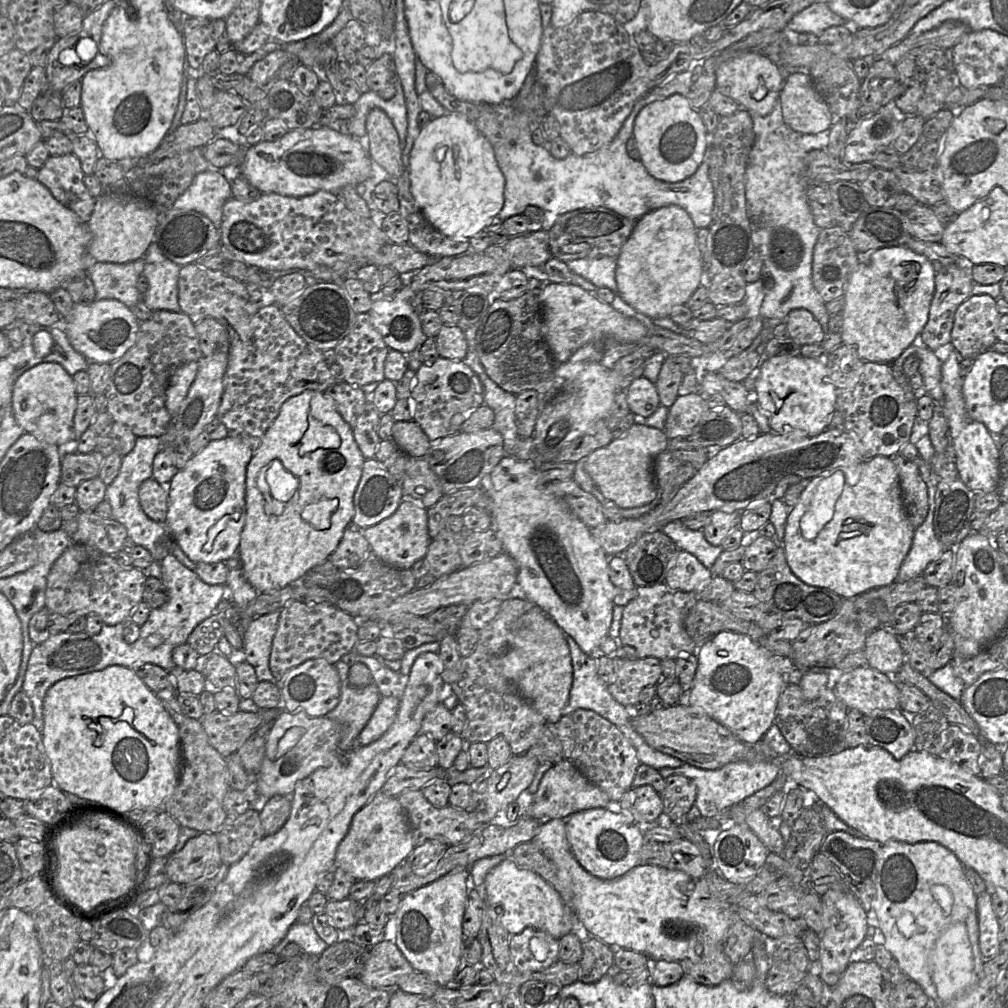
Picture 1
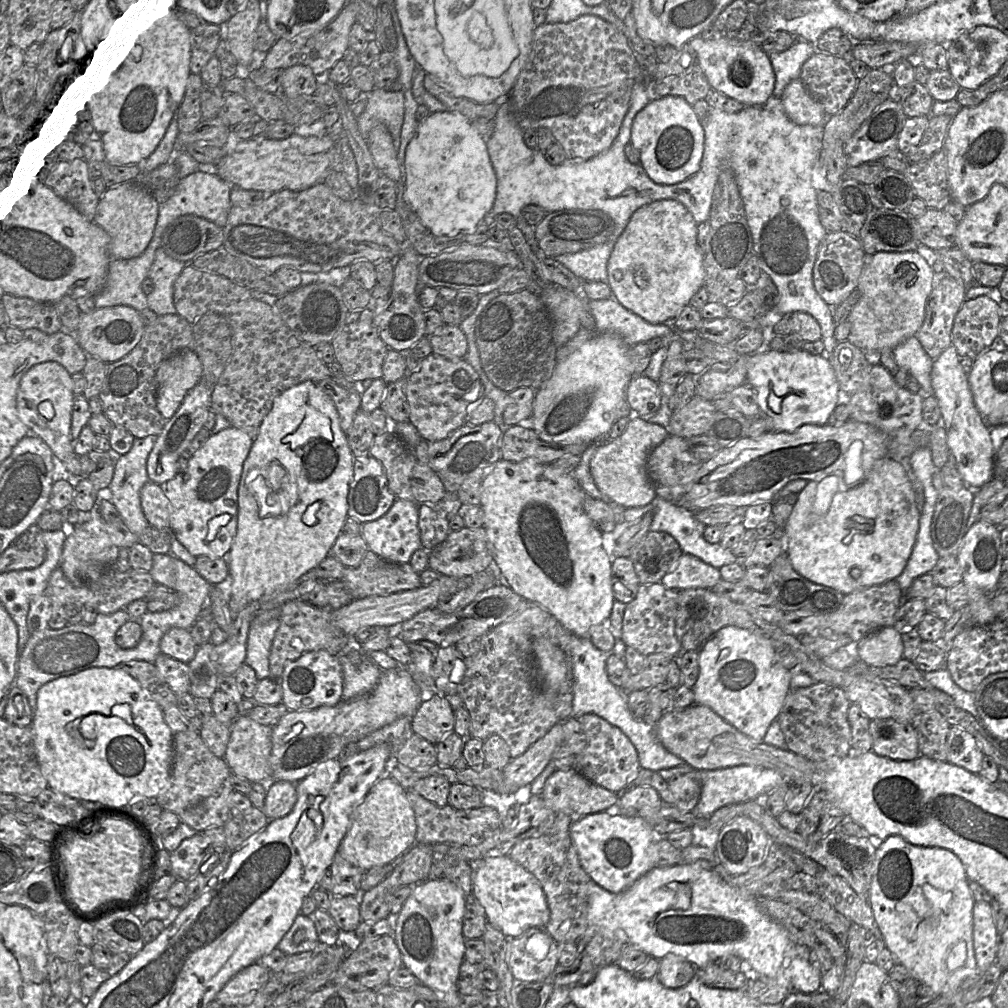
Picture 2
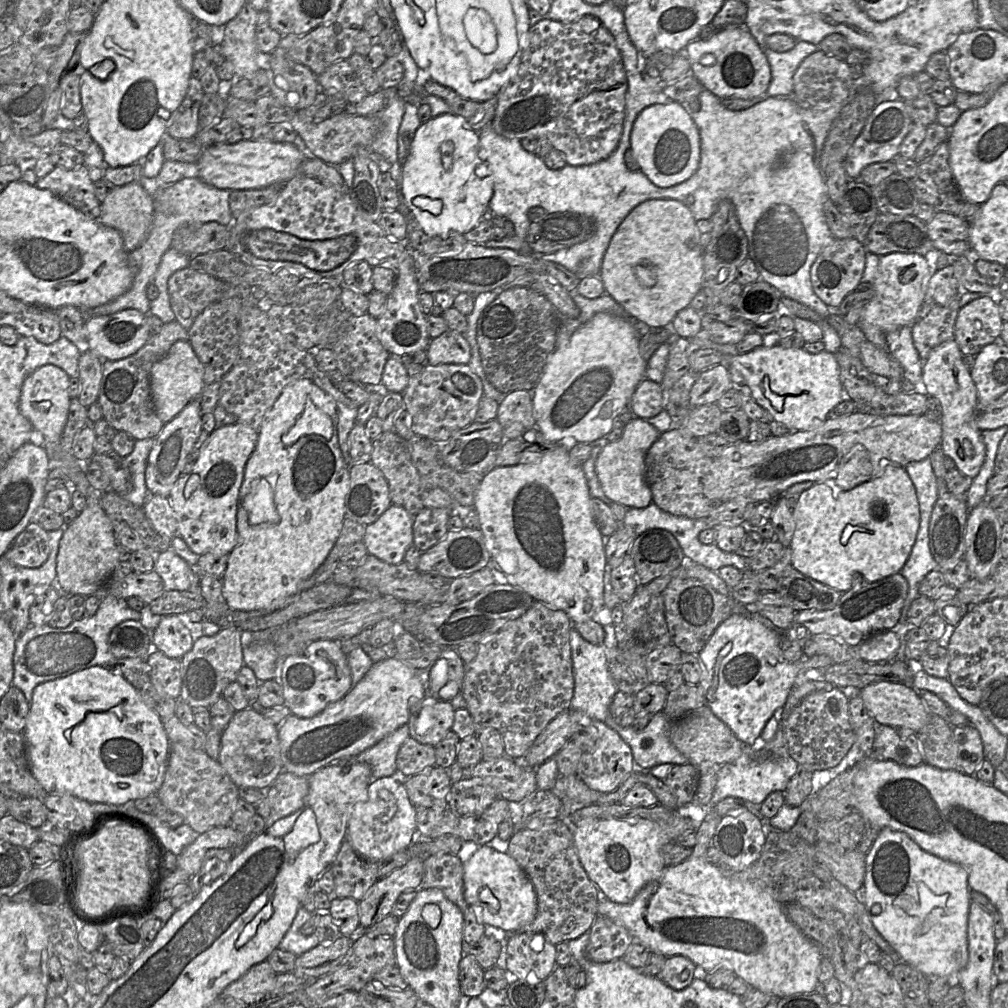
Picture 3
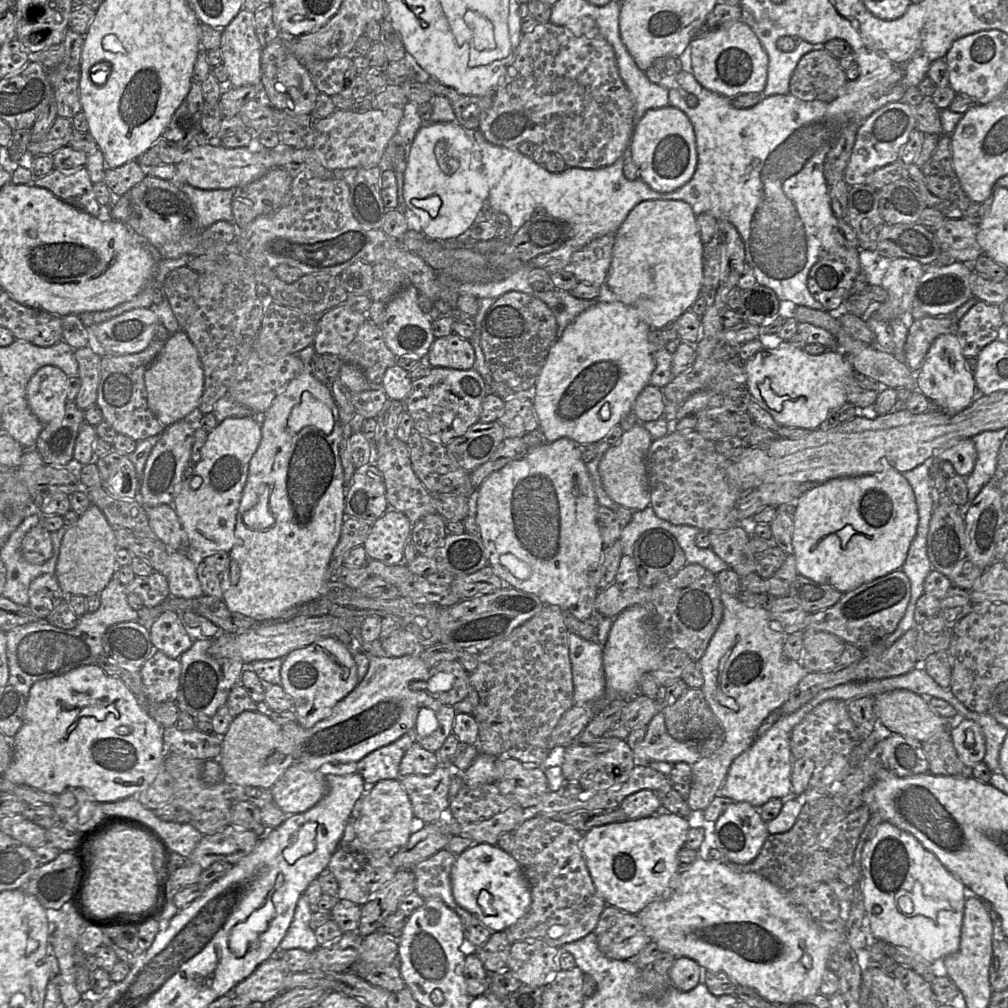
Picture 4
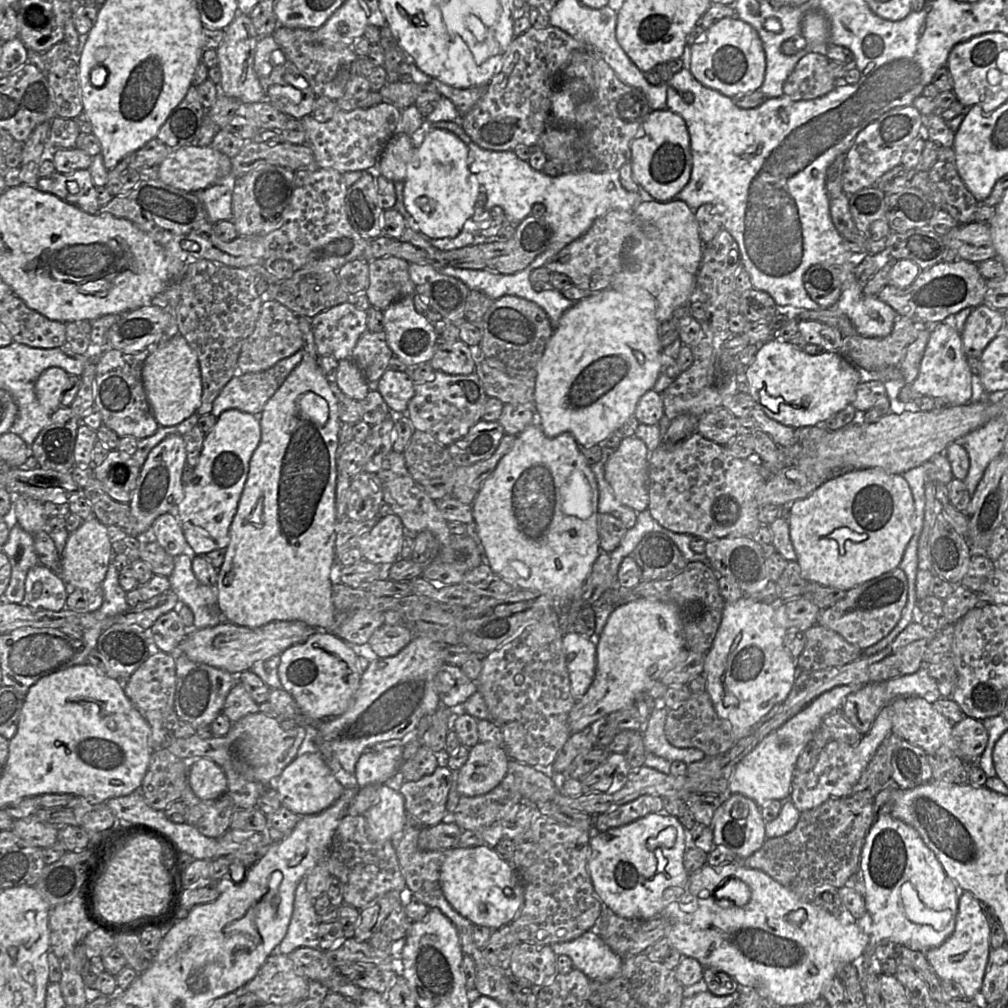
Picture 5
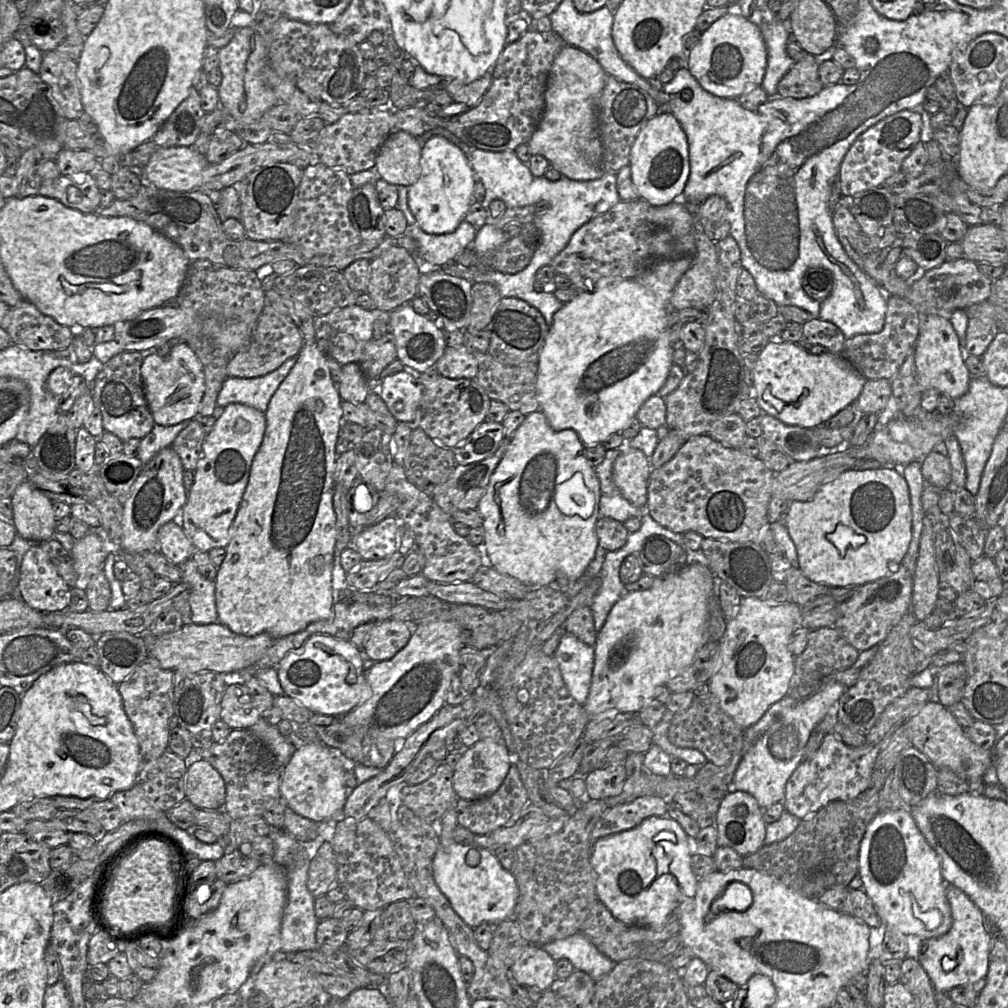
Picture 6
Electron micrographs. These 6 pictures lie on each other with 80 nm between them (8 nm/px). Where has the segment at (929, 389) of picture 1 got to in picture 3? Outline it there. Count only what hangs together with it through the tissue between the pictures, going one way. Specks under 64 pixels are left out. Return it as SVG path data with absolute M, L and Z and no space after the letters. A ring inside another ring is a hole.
M910 326L901 327L886 334L887 352L905 370L904 379L916 382L918 389L924 388L922 369L924 361L916 350Z

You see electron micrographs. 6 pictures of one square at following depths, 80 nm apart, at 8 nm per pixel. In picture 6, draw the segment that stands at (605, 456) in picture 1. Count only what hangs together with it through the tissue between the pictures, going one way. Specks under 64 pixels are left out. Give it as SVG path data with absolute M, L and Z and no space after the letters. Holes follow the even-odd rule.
M626 440L615 449L620 449L620 453L613 464L614 483L631 504L646 511L650 458L641 450L631 447Z

